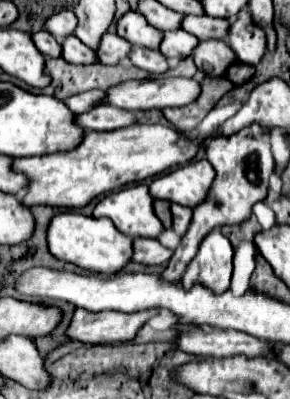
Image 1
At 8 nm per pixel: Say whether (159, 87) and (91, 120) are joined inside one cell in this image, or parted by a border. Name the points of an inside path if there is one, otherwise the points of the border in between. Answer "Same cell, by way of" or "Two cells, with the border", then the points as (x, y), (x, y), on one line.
Two cells, with the border (105, 103), (111, 104), (112, 106), (118, 108), (123, 108), (124, 110), (134, 111)

